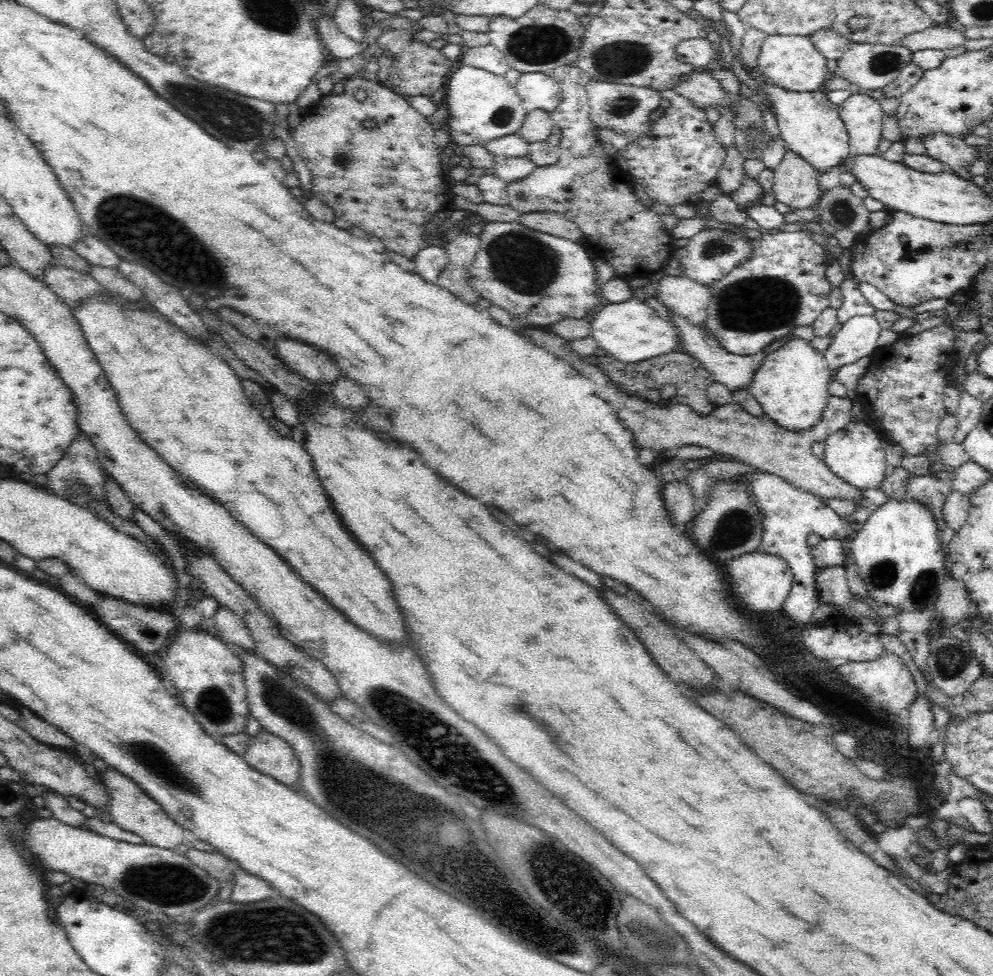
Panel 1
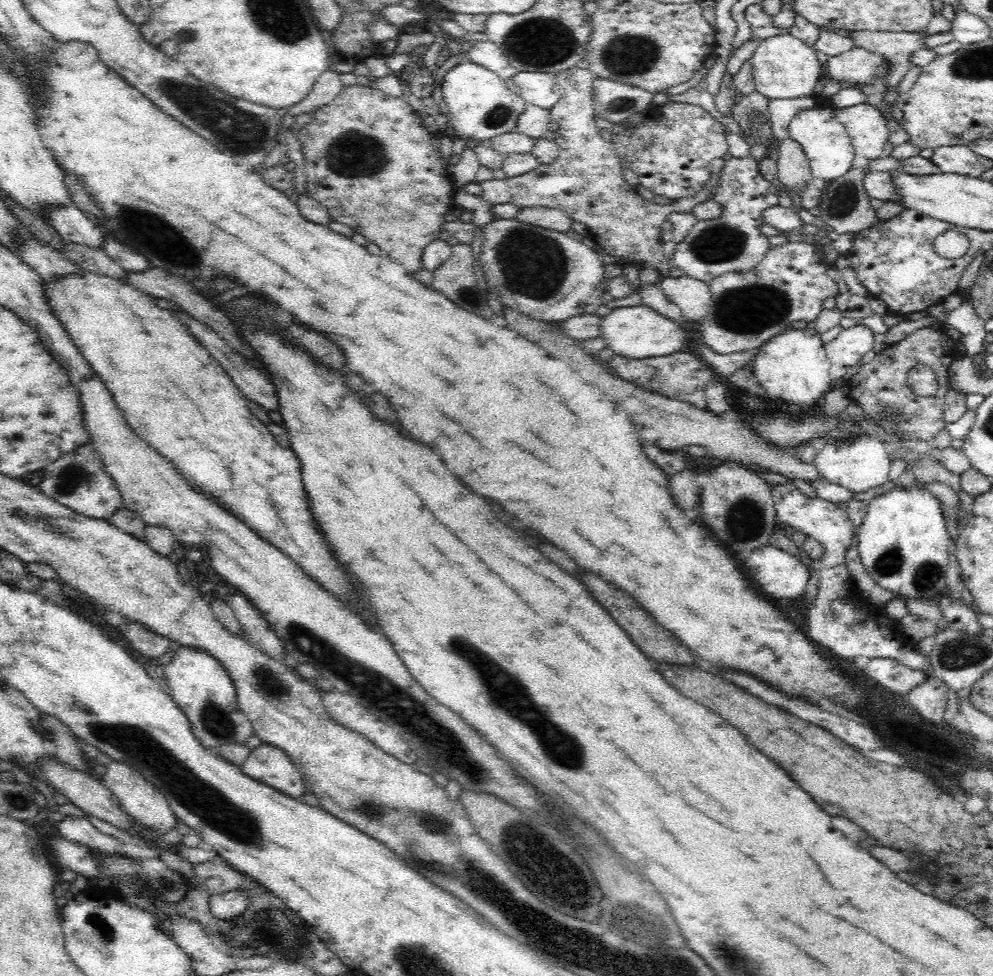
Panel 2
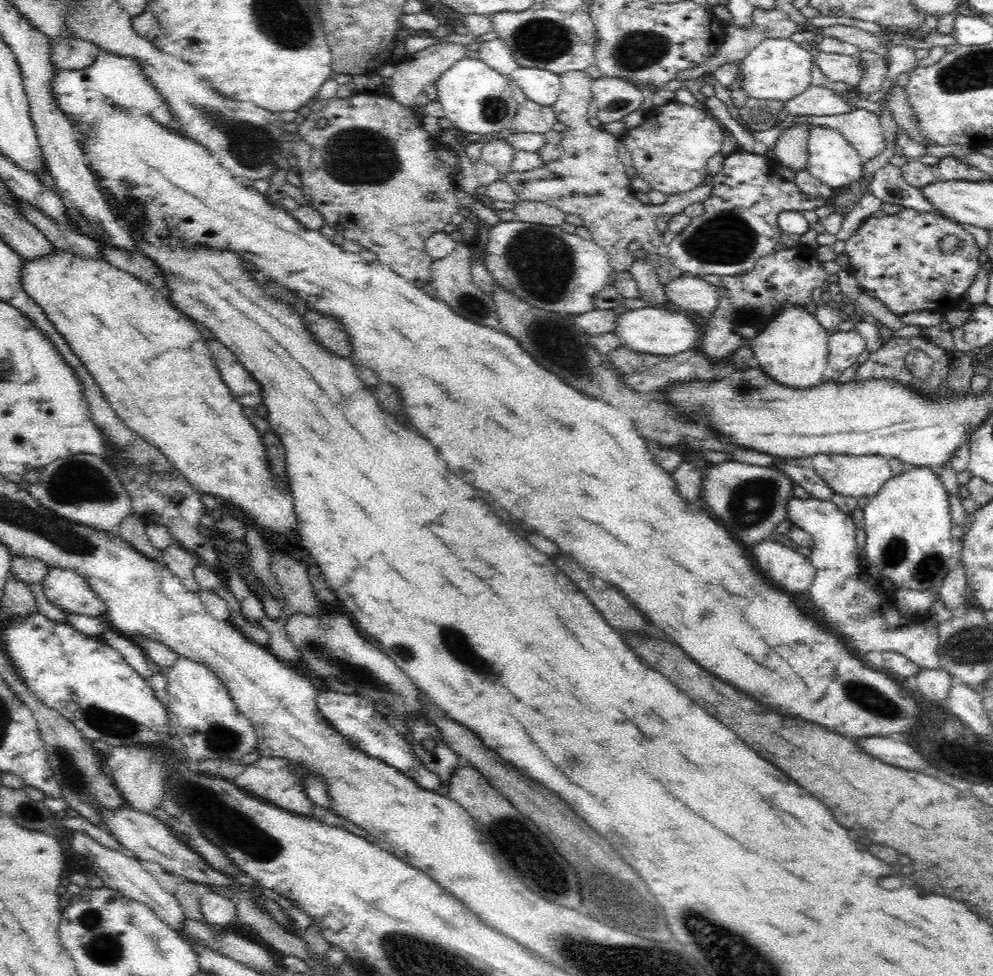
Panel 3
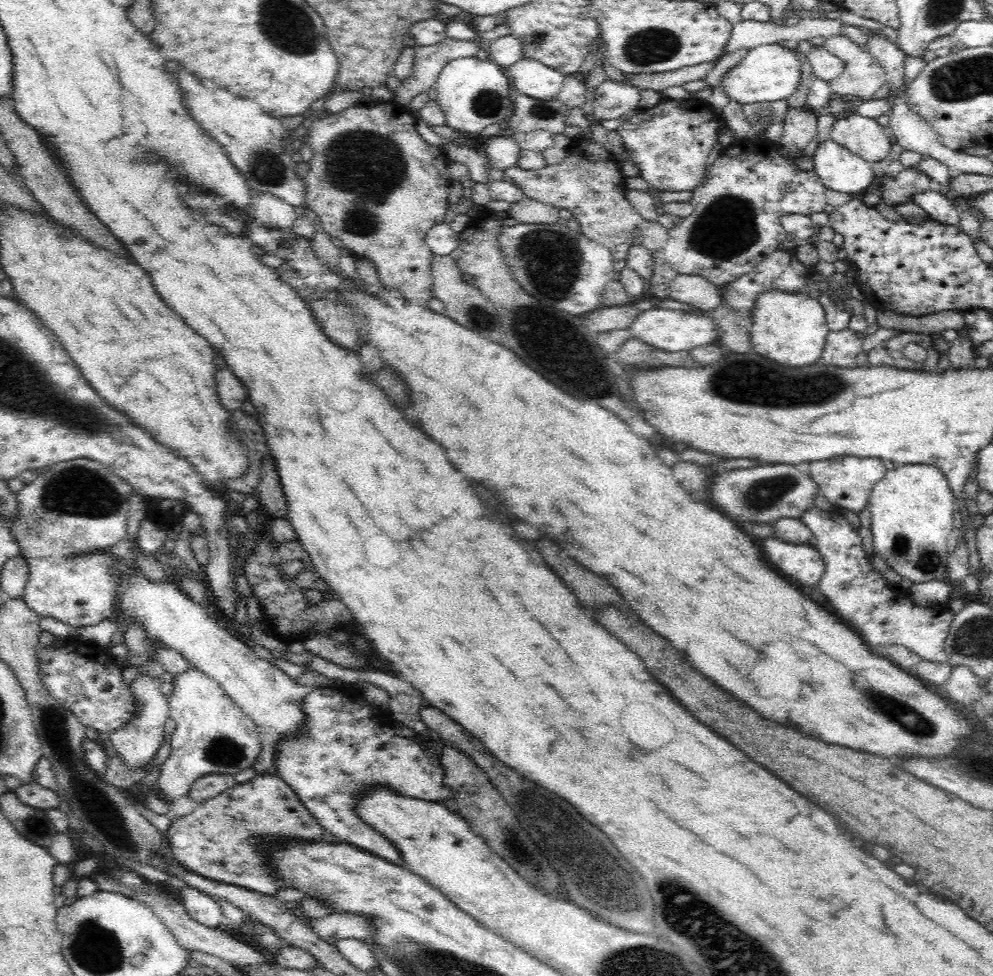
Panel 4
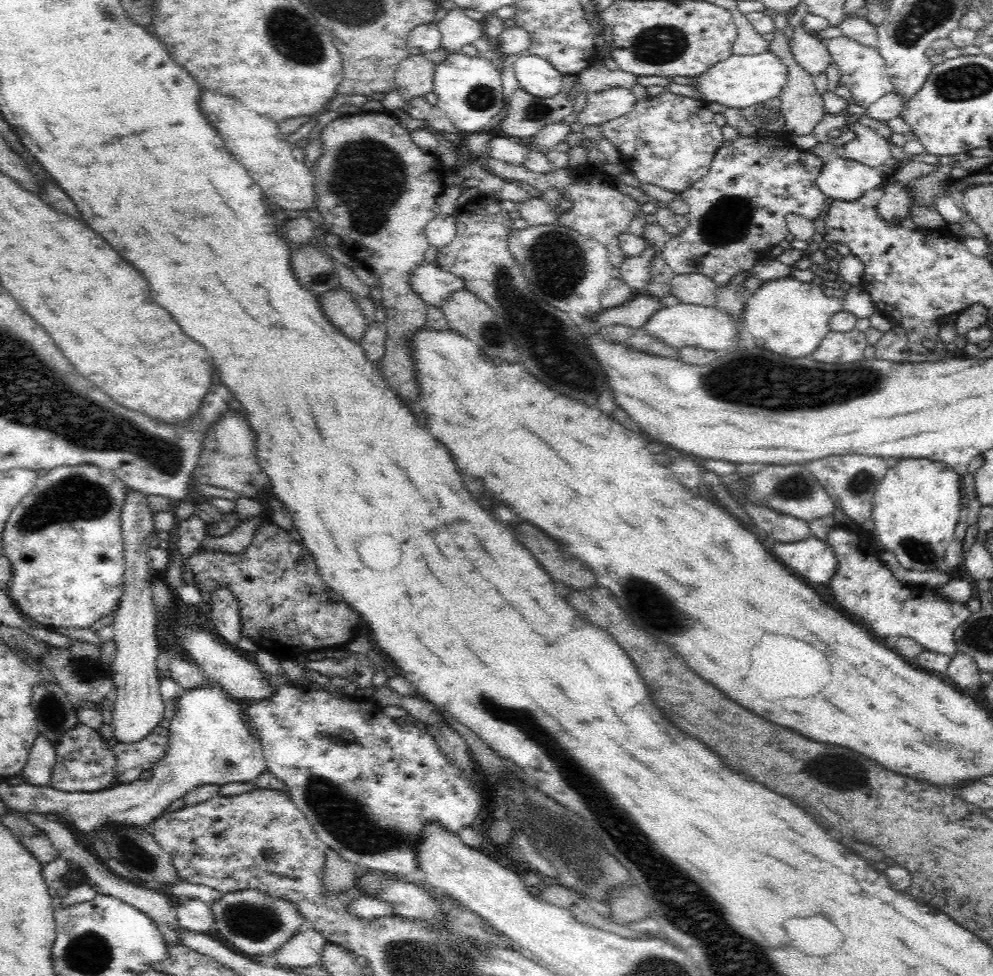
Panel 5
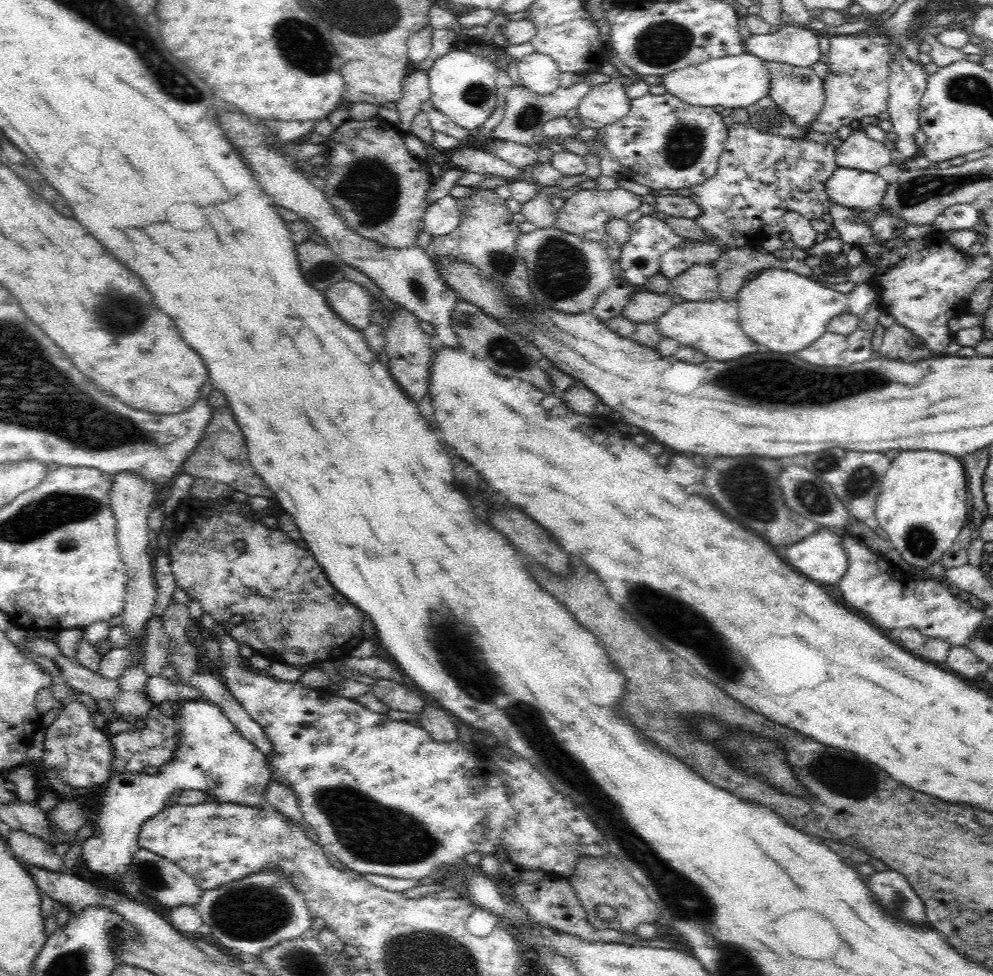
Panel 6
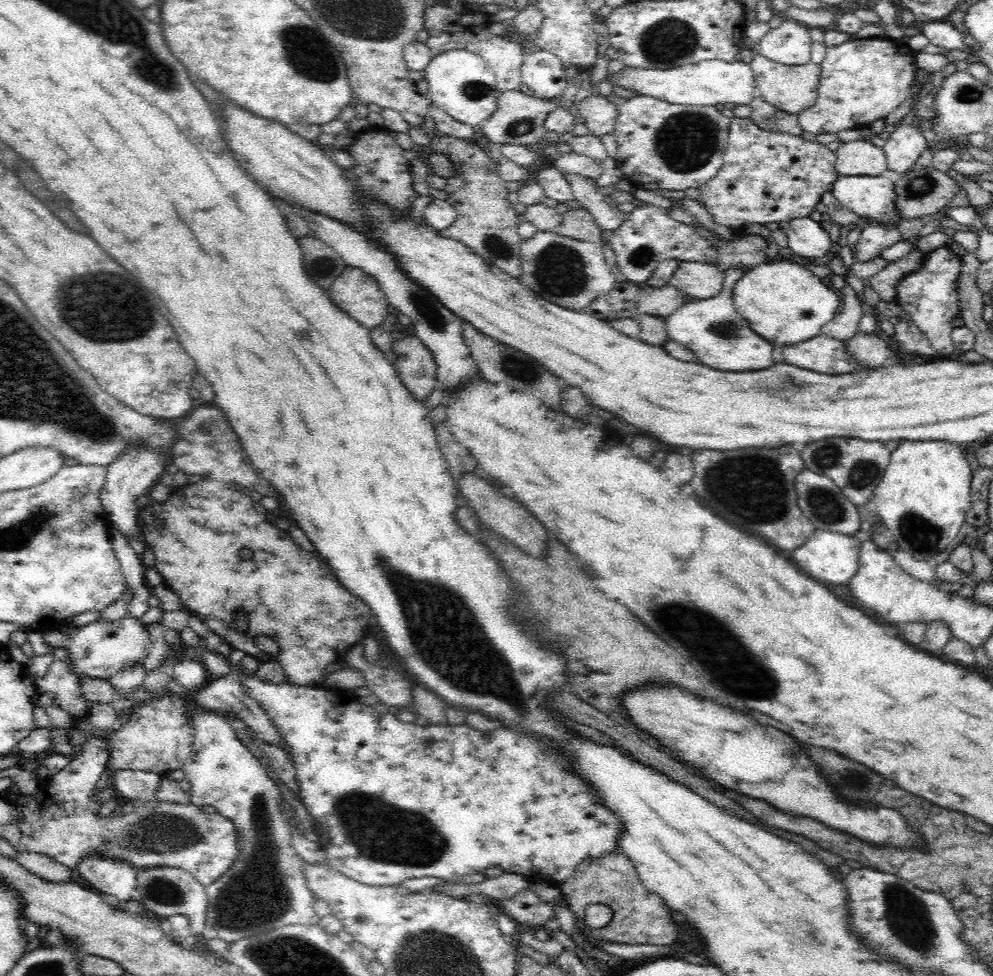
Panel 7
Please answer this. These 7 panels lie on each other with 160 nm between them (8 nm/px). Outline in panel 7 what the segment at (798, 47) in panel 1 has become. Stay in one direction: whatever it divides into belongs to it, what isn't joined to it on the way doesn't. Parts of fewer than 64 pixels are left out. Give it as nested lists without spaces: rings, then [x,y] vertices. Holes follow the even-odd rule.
[[[707,60],[668,70],[642,69],[628,66],[624,70],[610,76],[613,85],[626,90],[633,90],[639,95],[659,98],[664,102],[691,106],[716,106],[732,103],[734,105],[750,105],[756,96],[756,81],[750,63],[742,61],[726,62],[723,60]]]

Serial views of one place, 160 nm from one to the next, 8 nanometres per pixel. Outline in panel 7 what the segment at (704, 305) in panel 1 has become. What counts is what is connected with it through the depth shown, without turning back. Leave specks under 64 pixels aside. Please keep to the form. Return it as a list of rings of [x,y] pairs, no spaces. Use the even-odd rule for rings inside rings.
[[[688,261],[679,262],[678,270],[673,274],[669,285],[696,299],[707,299],[716,296],[722,290],[724,280],[725,273],[720,272],[715,263]]]

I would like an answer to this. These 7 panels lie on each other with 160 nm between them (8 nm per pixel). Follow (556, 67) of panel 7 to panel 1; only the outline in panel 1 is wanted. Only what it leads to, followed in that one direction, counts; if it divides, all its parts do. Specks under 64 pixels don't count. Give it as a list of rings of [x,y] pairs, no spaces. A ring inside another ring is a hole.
[[[522,73],[514,85],[520,99],[535,109],[552,113],[562,100],[558,82],[547,73]]]

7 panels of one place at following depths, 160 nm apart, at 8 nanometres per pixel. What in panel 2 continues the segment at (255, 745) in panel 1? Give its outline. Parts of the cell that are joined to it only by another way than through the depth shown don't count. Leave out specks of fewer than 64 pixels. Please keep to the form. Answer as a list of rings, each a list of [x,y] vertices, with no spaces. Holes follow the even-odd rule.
[[[262,742],[242,763],[242,772],[280,792],[298,798],[309,792],[298,767],[284,750]]]

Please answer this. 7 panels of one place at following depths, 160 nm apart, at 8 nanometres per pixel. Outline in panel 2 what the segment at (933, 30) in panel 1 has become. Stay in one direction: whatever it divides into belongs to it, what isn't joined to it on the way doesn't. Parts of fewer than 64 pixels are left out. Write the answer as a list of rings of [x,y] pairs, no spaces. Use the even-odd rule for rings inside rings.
[[[861,31],[850,33],[853,44],[878,54],[888,61],[888,74],[884,76],[888,93],[885,95],[884,107],[881,109],[884,118],[892,118],[892,109],[897,98],[896,87],[913,64],[910,56],[926,47],[927,36],[924,32],[882,32]]]

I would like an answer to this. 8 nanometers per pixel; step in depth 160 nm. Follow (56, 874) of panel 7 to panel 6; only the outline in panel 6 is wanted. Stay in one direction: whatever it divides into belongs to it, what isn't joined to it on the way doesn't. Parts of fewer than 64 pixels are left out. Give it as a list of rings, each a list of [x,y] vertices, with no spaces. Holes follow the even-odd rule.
[[[12,829],[7,842],[14,856],[21,863],[32,864],[52,871],[65,872],[62,869],[62,855],[56,854],[54,846],[43,841],[39,836],[26,831]]]

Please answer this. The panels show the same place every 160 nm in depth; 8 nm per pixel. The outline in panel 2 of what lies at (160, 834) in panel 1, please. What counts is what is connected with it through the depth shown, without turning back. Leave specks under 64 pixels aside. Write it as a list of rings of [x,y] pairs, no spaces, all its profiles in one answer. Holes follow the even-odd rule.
[[[112,760],[105,764],[105,767],[106,773],[103,774],[100,781],[114,793],[114,796],[120,801],[121,809],[129,816],[135,826],[149,828],[149,830],[161,832],[162,835],[170,832],[172,828],[176,828],[178,819],[172,812],[164,793],[149,780],[146,780],[144,775],[139,773],[139,770],[118,760]]]

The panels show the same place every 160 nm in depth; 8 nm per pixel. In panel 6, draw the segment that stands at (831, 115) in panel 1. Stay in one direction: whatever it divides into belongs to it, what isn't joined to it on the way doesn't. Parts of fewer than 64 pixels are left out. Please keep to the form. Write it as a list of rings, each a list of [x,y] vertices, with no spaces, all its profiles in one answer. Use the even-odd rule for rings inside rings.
[[[838,167],[826,181],[825,189],[833,203],[866,211],[879,207],[888,185],[877,173]]]

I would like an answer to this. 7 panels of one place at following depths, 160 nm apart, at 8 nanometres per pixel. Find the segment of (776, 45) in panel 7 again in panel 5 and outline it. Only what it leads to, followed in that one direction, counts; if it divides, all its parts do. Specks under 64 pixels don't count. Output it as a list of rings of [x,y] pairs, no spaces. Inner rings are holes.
[[[734,10],[731,14],[738,28],[732,55],[754,55],[762,54],[762,52],[772,52],[770,51],[770,42],[762,38],[762,35],[753,28],[750,21],[740,10]],[[796,28],[793,41],[790,42],[791,52],[796,62],[812,75],[822,74],[832,64],[832,55],[813,32]]]

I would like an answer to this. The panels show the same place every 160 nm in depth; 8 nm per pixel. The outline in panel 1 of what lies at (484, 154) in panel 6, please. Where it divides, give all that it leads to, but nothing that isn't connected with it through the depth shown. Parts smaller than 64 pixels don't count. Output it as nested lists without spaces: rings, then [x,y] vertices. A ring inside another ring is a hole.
[[[570,64],[555,68],[550,75],[558,82],[562,95],[558,109],[551,113],[555,131],[559,132],[561,138],[559,144],[561,155],[558,162],[536,167],[526,178],[508,184],[508,205],[520,214],[552,212],[562,214],[575,222],[581,228],[584,238],[597,248],[598,256],[613,267],[619,278],[630,279],[661,271],[667,266],[669,257],[675,249],[672,244],[672,233],[660,220],[660,214],[644,206],[633,188],[624,182],[626,175],[624,166],[606,154],[602,142],[594,134],[596,126],[589,116],[590,104],[586,88],[591,81],[589,74]]]

